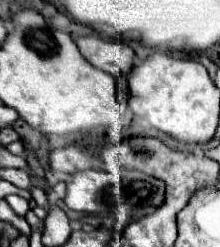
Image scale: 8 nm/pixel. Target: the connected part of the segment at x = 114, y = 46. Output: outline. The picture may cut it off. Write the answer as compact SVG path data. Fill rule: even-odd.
M95 35L79 37L77 47L93 67L115 77L127 77L135 61L135 53L129 45L119 41L103 41Z

